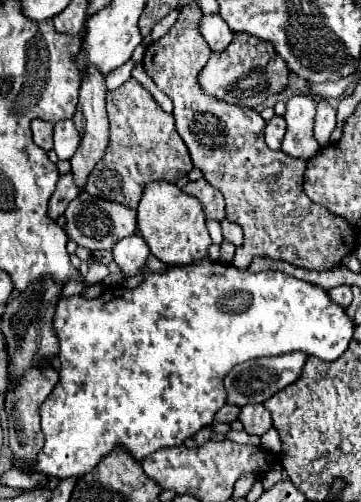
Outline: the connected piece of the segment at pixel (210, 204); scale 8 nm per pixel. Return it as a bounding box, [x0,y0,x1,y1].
[184,179,224,221]

